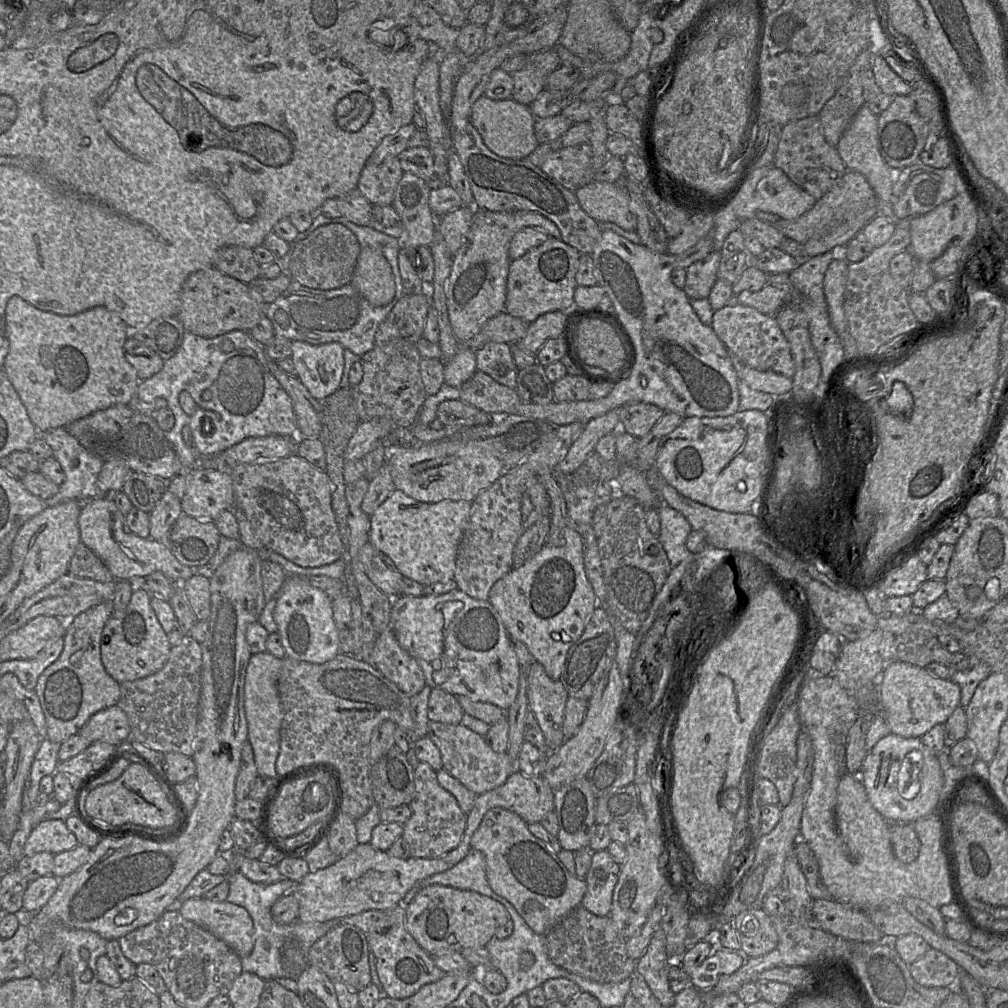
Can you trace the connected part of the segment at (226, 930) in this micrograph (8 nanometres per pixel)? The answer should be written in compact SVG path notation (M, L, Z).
M196 897L185 900L179 912L224 941L241 958L253 950L253 921L244 907L227 900L212 901Z

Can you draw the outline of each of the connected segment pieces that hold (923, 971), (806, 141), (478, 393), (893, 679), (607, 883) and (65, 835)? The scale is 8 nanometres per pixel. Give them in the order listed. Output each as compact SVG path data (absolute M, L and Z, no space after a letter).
M929 947L926 953L909 965L913 979L925 987L954 986L959 966L948 956Z
M817 115L790 122L778 129L779 141L772 165L782 170L797 186L805 190L816 200L826 194L847 171L836 147L829 145L823 134L820 119Z
M480 371L460 387L459 400L493 416L515 414L523 403L515 389L499 384Z
M900 660L887 664L883 674L878 679L879 709L893 734L911 738L921 738L937 724L945 724L956 707L960 706L961 689L951 679L941 679L930 674L926 668L911 665Z
M608 850L592 852L591 865L585 877L587 891L580 906L597 916L609 916L613 900L614 887L618 881L621 865L616 863Z
M43 819L30 832L23 855L31 857L40 852L57 854L78 845L76 836L60 819Z

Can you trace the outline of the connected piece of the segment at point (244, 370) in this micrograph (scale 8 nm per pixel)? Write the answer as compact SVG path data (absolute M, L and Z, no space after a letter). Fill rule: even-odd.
M185 330L177 352L164 360L163 368L159 372L140 381L137 386L136 395L128 403L128 406L136 412L152 416L152 401L157 397L166 399L167 407L175 417L175 424L172 429L164 432L177 455L176 445L179 445L181 425L189 425L191 444L201 457L212 457L249 437L269 435L295 437L297 435L297 421L292 400L271 373L264 346L256 342L247 331L232 330L213 338L206 338ZM206 389L212 392L212 398L208 401L201 397ZM182 391L187 391L195 402L195 410L192 414L185 413L179 403L179 395Z

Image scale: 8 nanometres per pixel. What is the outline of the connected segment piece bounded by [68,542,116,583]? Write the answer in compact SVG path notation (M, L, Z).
M81 542L70 560L68 573L78 578L101 583L116 581L102 560Z

